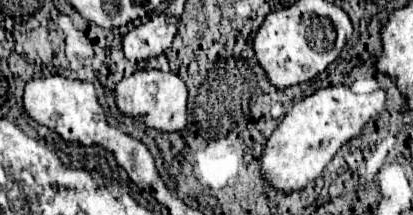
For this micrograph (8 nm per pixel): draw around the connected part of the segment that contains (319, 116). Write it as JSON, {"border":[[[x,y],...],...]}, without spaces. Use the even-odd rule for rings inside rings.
{"border":[[[343,84],[319,88],[313,96],[297,102],[267,140],[261,156],[263,176],[273,184],[273,188],[281,192],[305,188],[323,172],[323,168],[331,162],[343,144],[359,136],[359,132],[369,122],[375,122],[379,118],[379,114],[385,110],[385,100],[387,90],[383,88],[377,88],[365,96],[351,92],[351,88]]]}

